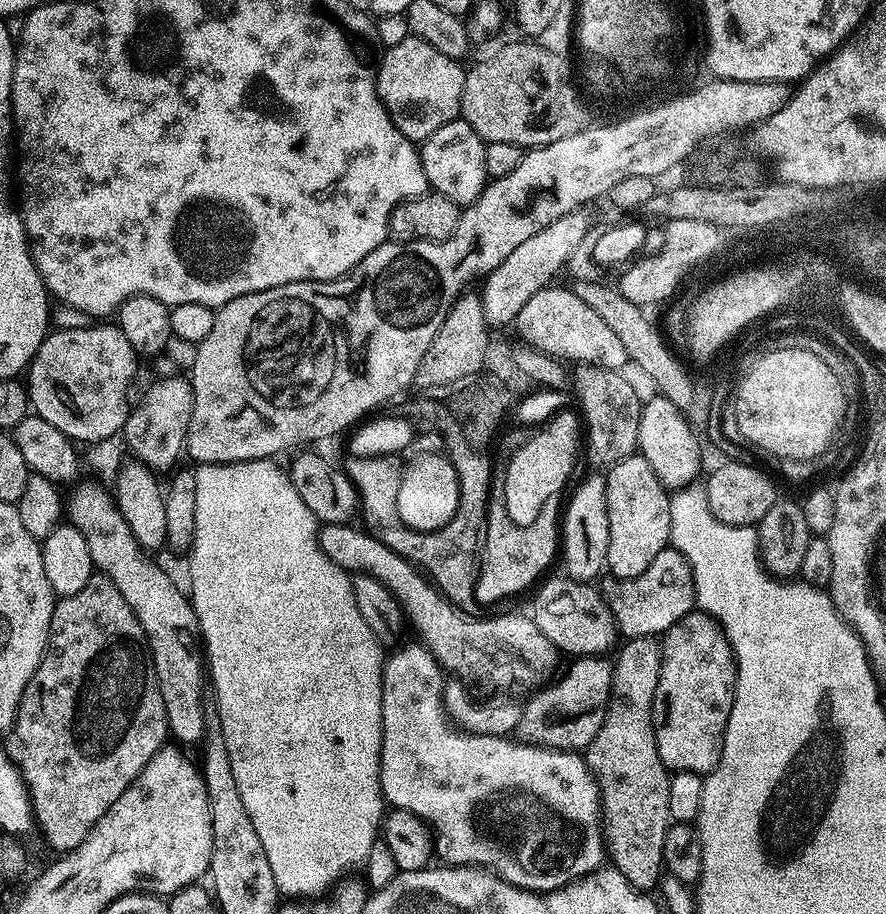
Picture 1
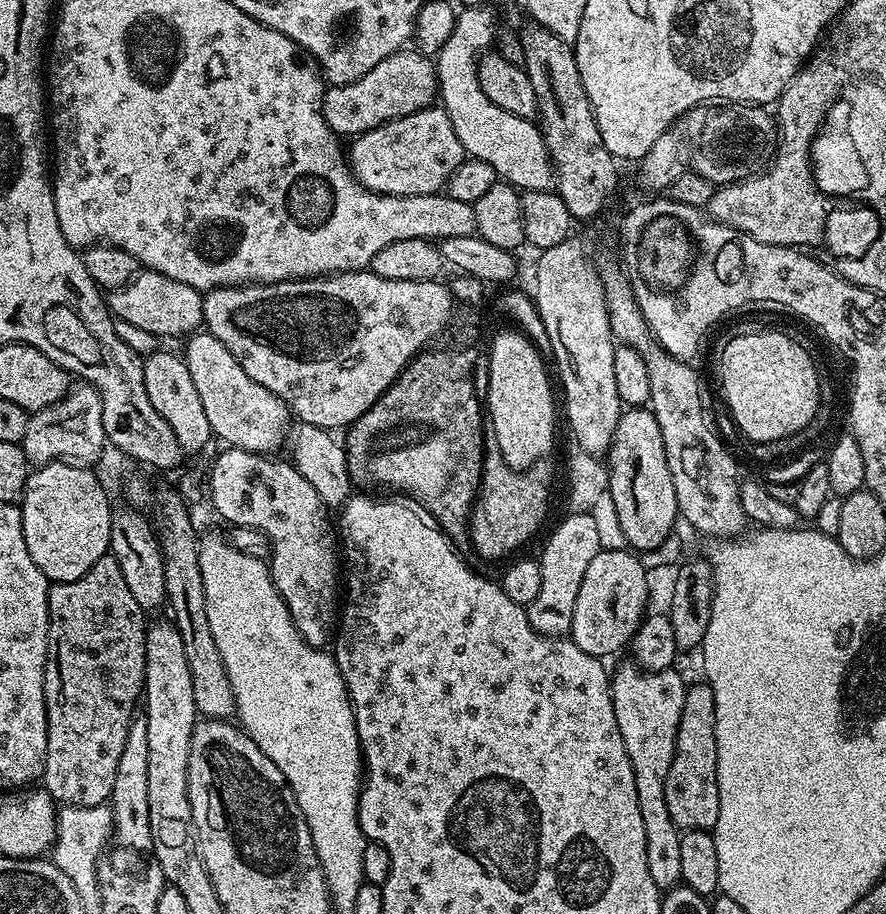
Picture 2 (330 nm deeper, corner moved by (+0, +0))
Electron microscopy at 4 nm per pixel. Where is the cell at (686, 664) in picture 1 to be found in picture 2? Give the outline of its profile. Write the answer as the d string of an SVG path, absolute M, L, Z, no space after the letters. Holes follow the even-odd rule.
M707 682L689 683L687 689L682 722L678 722L674 762L670 762L670 770L666 774L666 810L670 810L670 818L674 818L677 828L686 832L707 832L715 829L720 805L714 694Z

